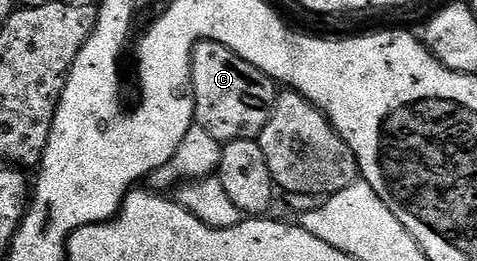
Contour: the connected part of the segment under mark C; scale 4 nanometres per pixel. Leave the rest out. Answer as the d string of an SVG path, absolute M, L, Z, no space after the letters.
M200 40L191 55L191 85L195 95L195 119L215 133L220 142L254 140L275 109L277 85L257 66L245 62L221 42Z

